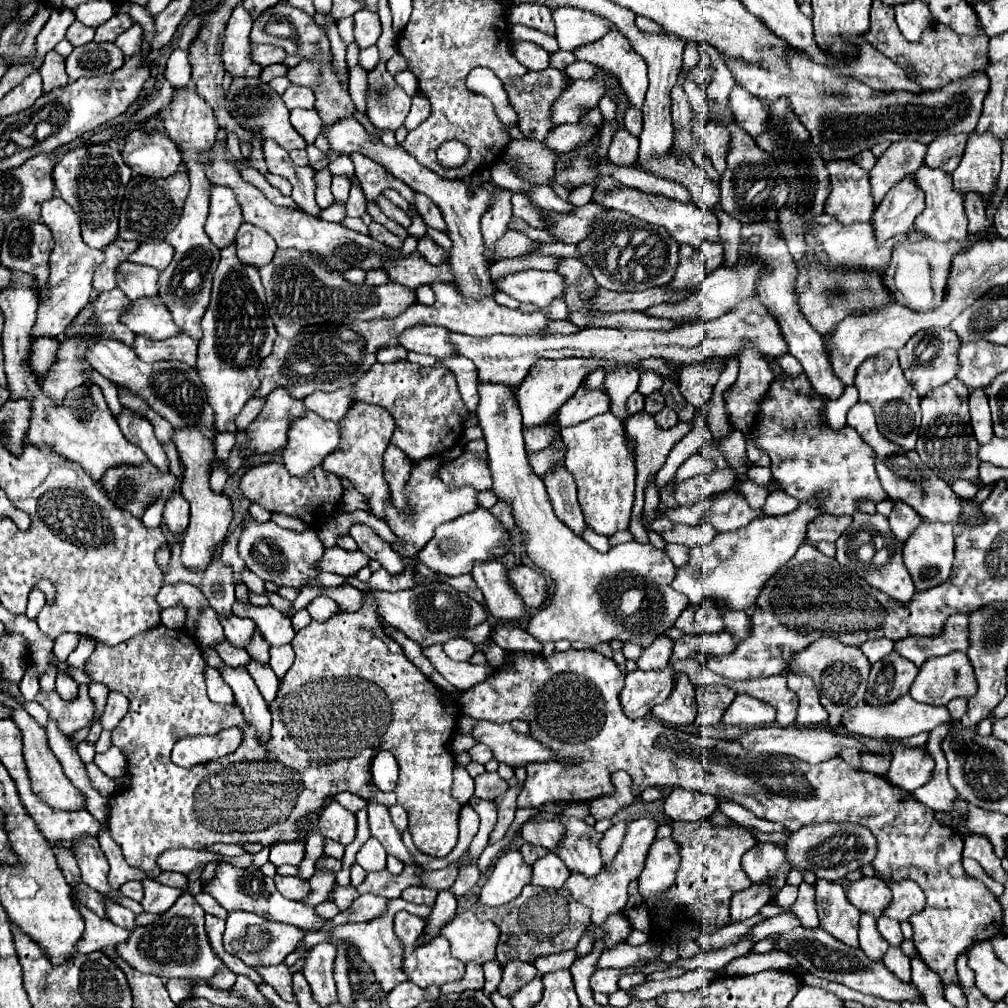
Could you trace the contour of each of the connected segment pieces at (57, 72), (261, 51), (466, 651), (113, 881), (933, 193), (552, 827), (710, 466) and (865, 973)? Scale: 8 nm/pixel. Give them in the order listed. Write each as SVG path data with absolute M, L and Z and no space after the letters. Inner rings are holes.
M56 51L48 53L48 57L44 57L44 61L42 61L40 75L42 75L42 83L44 83L46 93L56 87L64 87L68 83L68 75L64 69L64 57Z
M254 45L252 47L252 59L260 67L282 63L284 57L286 57L286 51L282 47L276 47L276 45Z
M450 639L444 645L444 653L454 661L468 661L474 655L476 647L466 639Z
M102 829L100 835L98 835L98 841L100 841L100 847L102 847L102 853L106 855L108 863L110 863L110 873L108 873L108 881L112 885L112 889L116 891L122 883L128 883L130 879L146 879L148 875L142 873L142 869L136 869L136 867L130 867L120 851L120 847L116 845L116 841L110 837L108 829Z
M922 165L916 171L916 183L920 185L920 189L926 195L926 207L924 211L916 217L912 229L918 233L924 233L928 239L934 241L950 241L950 239L958 239L962 241L968 235L968 219L964 213L964 205L962 205L962 195L958 191L954 191L952 187L952 179L942 173L940 169L930 169L926 165Z
M528 819L522 827L520 827L520 837L532 845L540 845L546 849L554 849L558 845L558 841L562 839L564 827L558 821L550 821L550 819L540 819L540 821L532 821Z
M694 453L678 471L676 471L676 485L678 483L682 483L682 481L686 481L688 477L694 477L694 475L698 475L698 473L710 473L710 471L714 471L716 467L714 467L714 463L710 463L708 459L704 459L700 453Z
M798 927L794 931L782 933L776 949L792 953L796 957L796 961L806 971L810 971L810 973L814 973L814 975L818 975L822 979L842 983L842 985L846 985L850 989L856 989L856 991L862 991L866 995L874 995L874 997L880 997L880 999L886 999L886 1001L922 1003L922 993L916 989L914 983L900 981L896 975L892 975L892 971L886 969L886 965L882 961L868 959L862 949L848 947L848 945L836 941L832 935L828 935L822 929L804 929L804 927Z

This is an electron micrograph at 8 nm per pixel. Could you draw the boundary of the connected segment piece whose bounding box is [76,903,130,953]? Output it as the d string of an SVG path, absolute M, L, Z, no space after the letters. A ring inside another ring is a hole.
M76 903L76 909L80 911L86 929L82 939L76 943L78 953L92 953L92 951L104 951L118 943L124 943L130 937L130 931L124 927L114 925L110 919L96 917L96 913L84 909L84 905Z

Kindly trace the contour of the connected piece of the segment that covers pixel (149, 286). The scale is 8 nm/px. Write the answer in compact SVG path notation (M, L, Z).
M122 261L116 269L118 289L124 291L128 299L156 297L158 295L158 271L146 265Z

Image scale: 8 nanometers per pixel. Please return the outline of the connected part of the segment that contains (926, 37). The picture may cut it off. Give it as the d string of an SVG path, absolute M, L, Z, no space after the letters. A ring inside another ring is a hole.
M882 1L872 3L870 11L870 29L864 35L864 39L884 53L894 63L908 69L908 75L916 79L922 87L938 89L940 85L946 85L948 81L958 81L962 77L968 77L972 71L984 71L988 65L988 37L976 35L976 37L960 37L954 31L950 31L946 25L932 23L920 37L920 41L910 43L904 39L904 35L898 31L898 25L894 21L894 9L884 5Z

